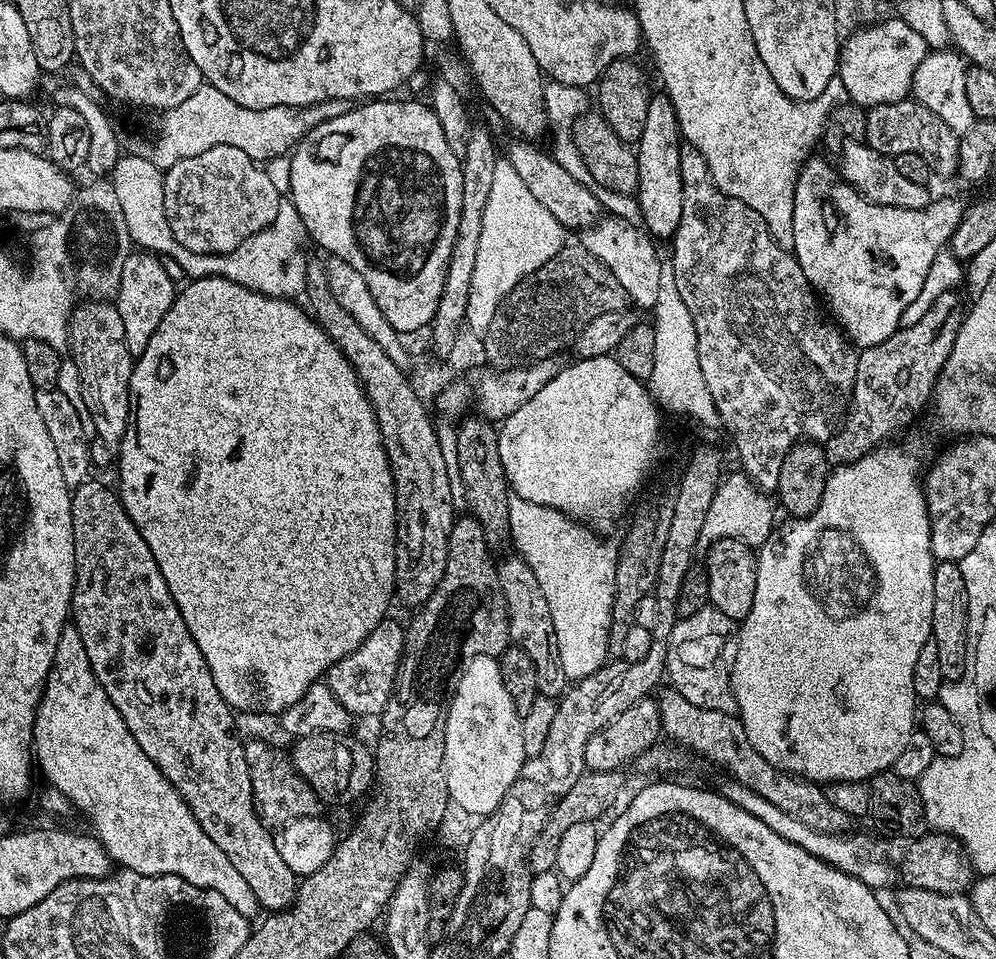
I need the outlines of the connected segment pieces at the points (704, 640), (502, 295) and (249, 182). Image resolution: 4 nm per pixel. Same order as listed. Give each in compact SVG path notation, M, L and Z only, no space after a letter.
M711 606L698 610L698 614L677 619L668 639L667 683L672 683L669 685L674 691L682 694L686 702L694 702L694 706L702 706L706 710L735 713L736 699L732 693L728 655L730 645L737 635L737 621L726 618L722 610Z
M511 171L505 176L497 174L490 185L490 198L486 198L486 210L482 214L482 238L478 242L478 258L474 262L474 278L470 278L470 298L464 315L467 327L472 327L476 334L487 330L490 318L494 318L498 306L508 297L510 290L514 290L520 280L534 274L538 266L550 262L554 254L566 247L564 236L566 230L558 222L558 218L554 218L554 214L550 214L550 210L546 210L542 202L538 202L538 198L530 194L530 190L526 190L526 185L522 183L522 178L518 178L518 174Z
M214 146L202 154L194 154L194 158L182 158L182 162L164 172L166 222L170 222L174 238L178 238L178 242L182 242L186 250L194 250L198 254L213 256L238 250L238 246L242 246L246 238L258 234L274 222L274 214L278 214L281 199L282 193L274 190L263 167L252 160L250 154L234 146Z

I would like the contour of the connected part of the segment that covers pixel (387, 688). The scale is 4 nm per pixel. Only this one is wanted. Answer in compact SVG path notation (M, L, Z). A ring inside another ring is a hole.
M385 618L346 658L342 658L338 664L326 673L328 689L334 694L334 698L353 717L360 716L379 717L384 707L390 702L392 692L396 688L396 682L402 672L402 661L406 651L406 628L402 623Z

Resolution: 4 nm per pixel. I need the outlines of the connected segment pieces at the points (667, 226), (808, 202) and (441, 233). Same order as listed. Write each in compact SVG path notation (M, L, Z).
M653 94L650 98L650 110L646 110L646 127L642 129L639 140L635 141L634 151L638 162L638 186L634 193L634 199L640 203L640 216L644 219L643 227L648 236L658 238L665 236L671 238L675 236L678 226L682 222L682 158L680 149L680 124L681 117L676 115L676 108L672 105L672 100L667 94Z
M809 158L801 166L796 179L792 219L794 246L790 251L826 308L828 303L827 311L831 319L839 325L845 337L861 350L885 342L901 327L902 310L906 310L906 306L922 294L926 274L930 274L934 258L949 247L958 222L962 222L965 207L965 201L955 200L952 196L933 199L922 210L871 204L849 186L833 165L831 168L824 160Z
M372 98L359 106L352 106L349 112L341 116L329 115L316 128L311 128L299 144L292 149L290 155L290 199L298 210L304 223L304 231L320 248L325 248L329 257L336 257L346 262L354 271L362 274L362 282L366 282L378 309L386 316L400 334L416 332L419 328L427 329L438 310L438 298L442 298L442 286L446 278L446 266L450 262L450 250L454 250L454 238L458 234L458 218L462 214L462 163L457 149L446 142L446 134L442 134L442 122L432 112L427 103L419 104L416 100L392 100L396 98Z

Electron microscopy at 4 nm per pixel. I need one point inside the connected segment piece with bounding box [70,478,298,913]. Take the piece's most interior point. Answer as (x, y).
(139, 648)

